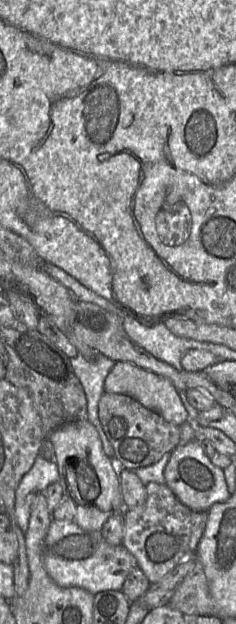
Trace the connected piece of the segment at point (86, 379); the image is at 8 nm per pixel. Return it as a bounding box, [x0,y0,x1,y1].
[70,353,129,470]

